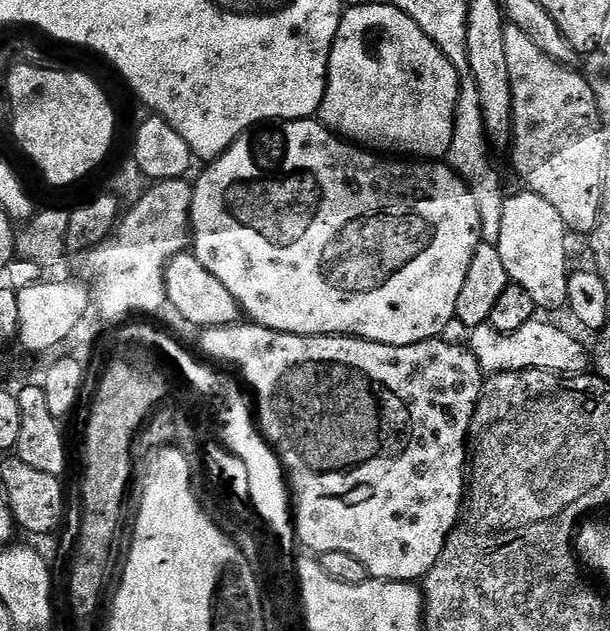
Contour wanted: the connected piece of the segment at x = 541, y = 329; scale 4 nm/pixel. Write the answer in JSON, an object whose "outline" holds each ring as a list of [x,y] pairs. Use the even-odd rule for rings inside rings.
{"outline":[[[542,318],[530,319],[521,329],[513,333],[501,333],[493,329],[488,322],[480,327],[470,328],[471,343],[469,349],[479,362],[479,368],[487,375],[496,375],[502,371],[552,371],[555,375],[570,377],[582,375],[589,367],[589,351],[583,348],[579,339],[574,339],[567,331],[554,327],[551,323],[542,323]]]}

